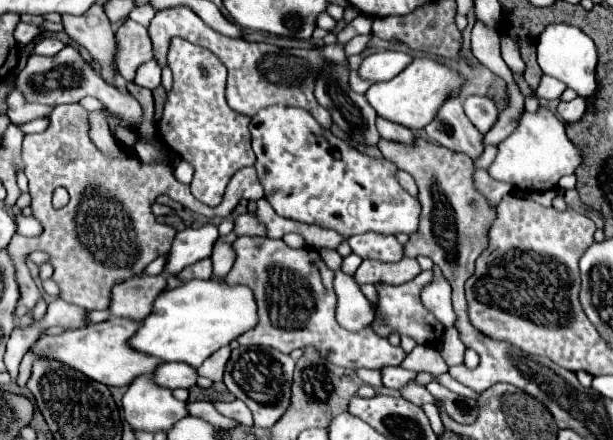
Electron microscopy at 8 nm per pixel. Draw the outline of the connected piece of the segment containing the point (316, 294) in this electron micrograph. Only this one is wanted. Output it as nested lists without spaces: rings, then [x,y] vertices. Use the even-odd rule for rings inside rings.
[[[241,236],[233,242],[237,260],[225,282],[245,284],[255,290],[259,306],[259,326],[239,336],[241,346],[269,346],[283,354],[295,348],[315,346],[329,362],[339,362],[343,368],[385,368],[399,366],[405,358],[401,348],[379,338],[369,326],[361,332],[343,330],[335,320],[333,270],[327,270],[315,248],[289,248],[283,240]]]

